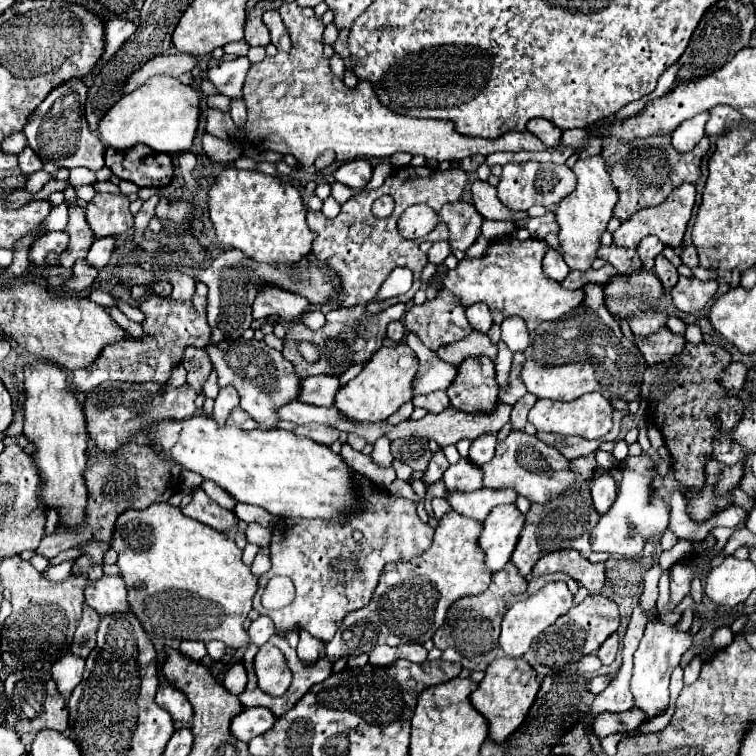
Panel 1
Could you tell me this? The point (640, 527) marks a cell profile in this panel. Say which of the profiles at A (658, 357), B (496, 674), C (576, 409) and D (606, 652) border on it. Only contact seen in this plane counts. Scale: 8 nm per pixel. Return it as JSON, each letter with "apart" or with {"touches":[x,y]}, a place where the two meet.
{"A":"apart","B":"apart","C":"apart","D":"apart"}

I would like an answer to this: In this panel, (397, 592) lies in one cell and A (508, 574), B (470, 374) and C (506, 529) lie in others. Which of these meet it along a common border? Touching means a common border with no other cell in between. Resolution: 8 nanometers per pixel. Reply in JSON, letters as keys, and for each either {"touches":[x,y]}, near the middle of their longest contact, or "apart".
{"A":{"touches":[457,600]},"B":"apart","C":{"touches":[482,550]}}

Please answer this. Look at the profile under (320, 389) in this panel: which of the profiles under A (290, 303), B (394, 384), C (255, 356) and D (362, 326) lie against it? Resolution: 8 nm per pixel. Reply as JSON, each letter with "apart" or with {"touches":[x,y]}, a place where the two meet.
{"A":"apart","B":{"touches":[335,396]},"C":{"touches":[299,388]},"D":{"touches":[319,374]}}

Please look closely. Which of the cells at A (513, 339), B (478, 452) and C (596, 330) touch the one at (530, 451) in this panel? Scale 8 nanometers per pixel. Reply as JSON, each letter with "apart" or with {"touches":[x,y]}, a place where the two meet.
{"A":"apart","B":{"touches":[491,458]},"C":"apart"}

